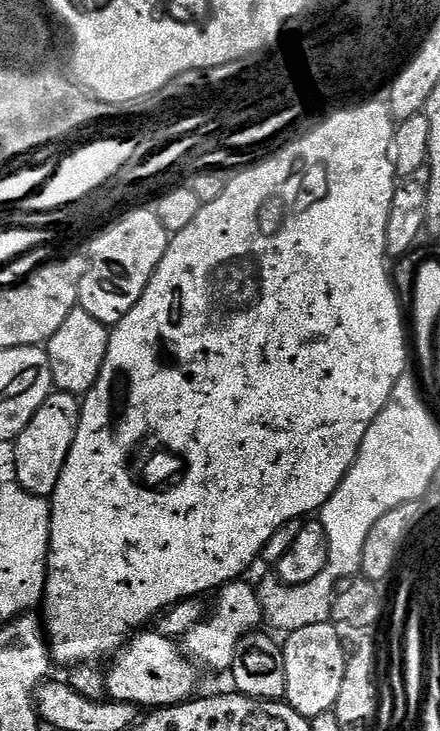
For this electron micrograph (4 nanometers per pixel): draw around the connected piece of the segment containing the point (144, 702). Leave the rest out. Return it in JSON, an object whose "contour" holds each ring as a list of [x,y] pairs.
{"contour":[[[154,630],[133,635],[111,661],[112,669],[107,669],[107,695],[117,704],[135,704],[140,710],[171,708],[173,704],[193,699],[197,695],[197,665],[182,648],[180,653],[179,647],[181,645],[177,641]]]}

